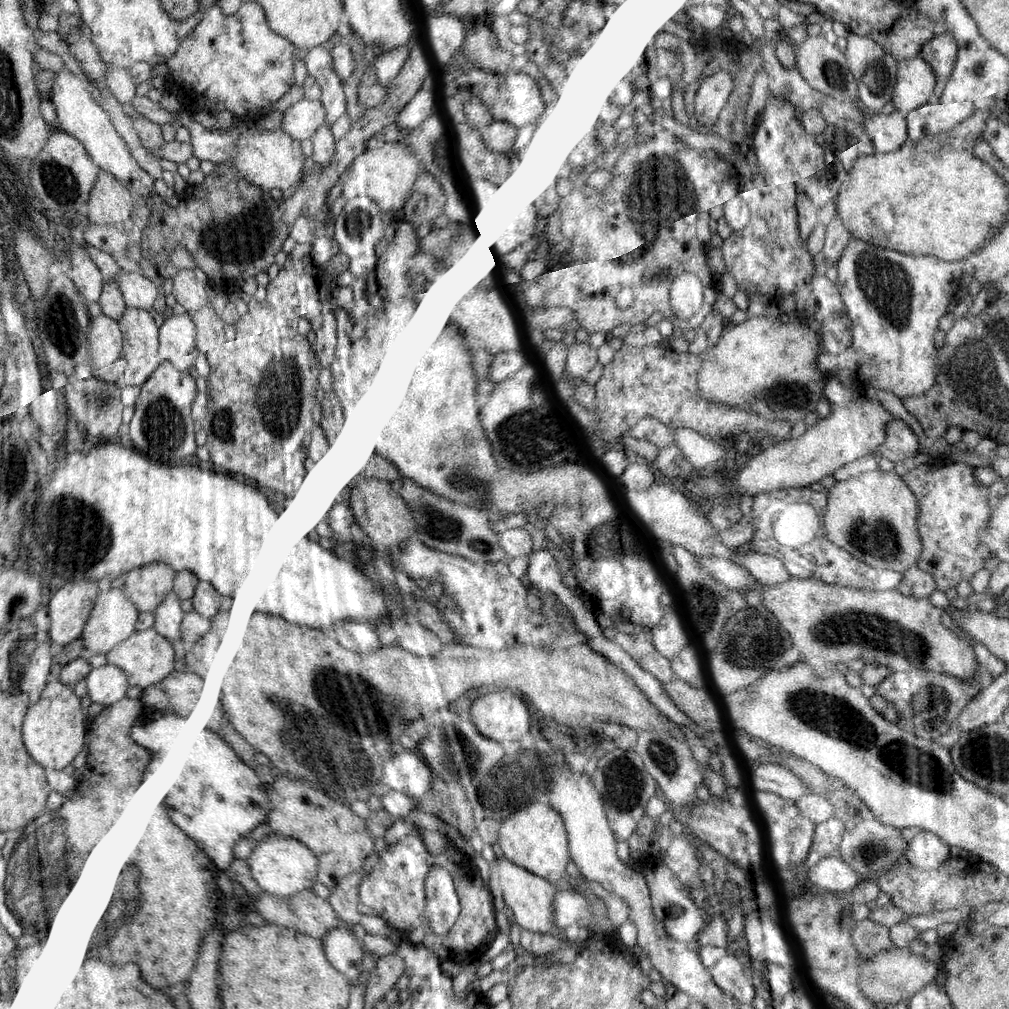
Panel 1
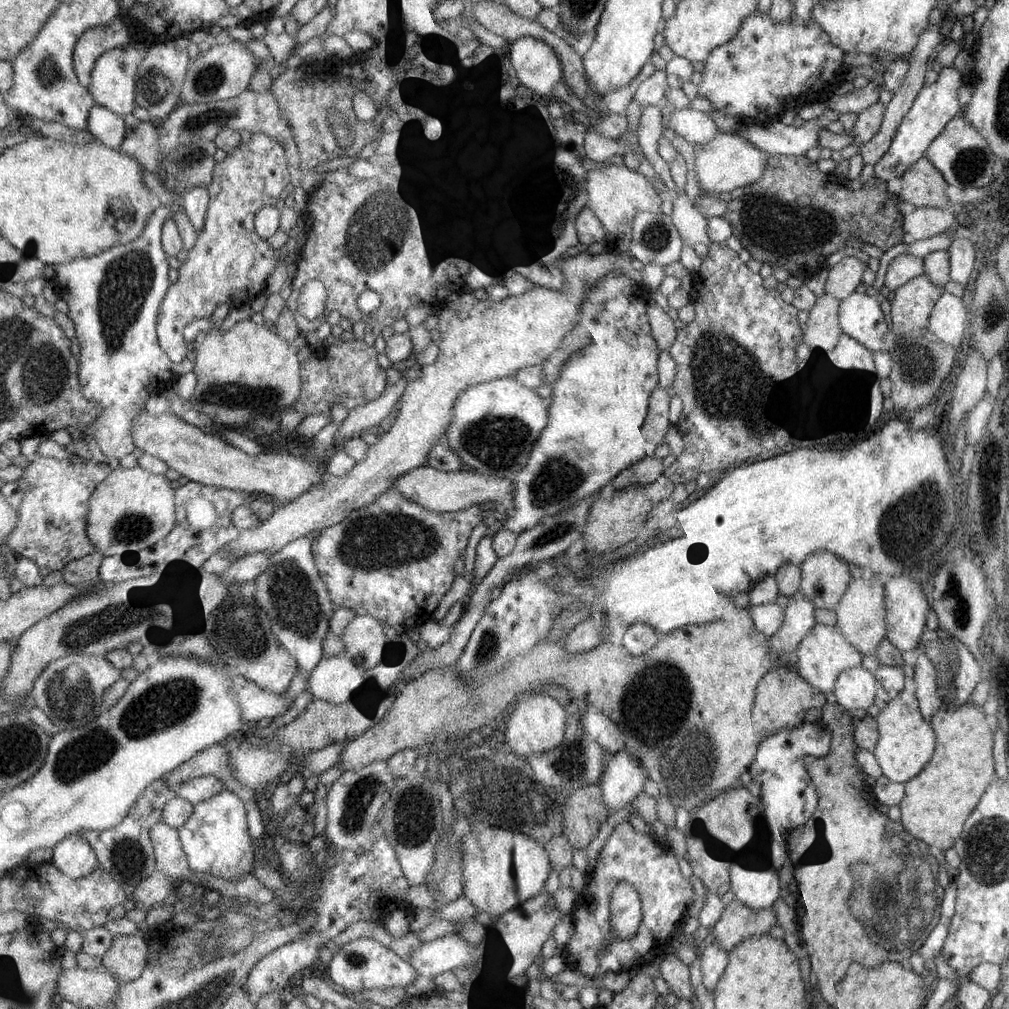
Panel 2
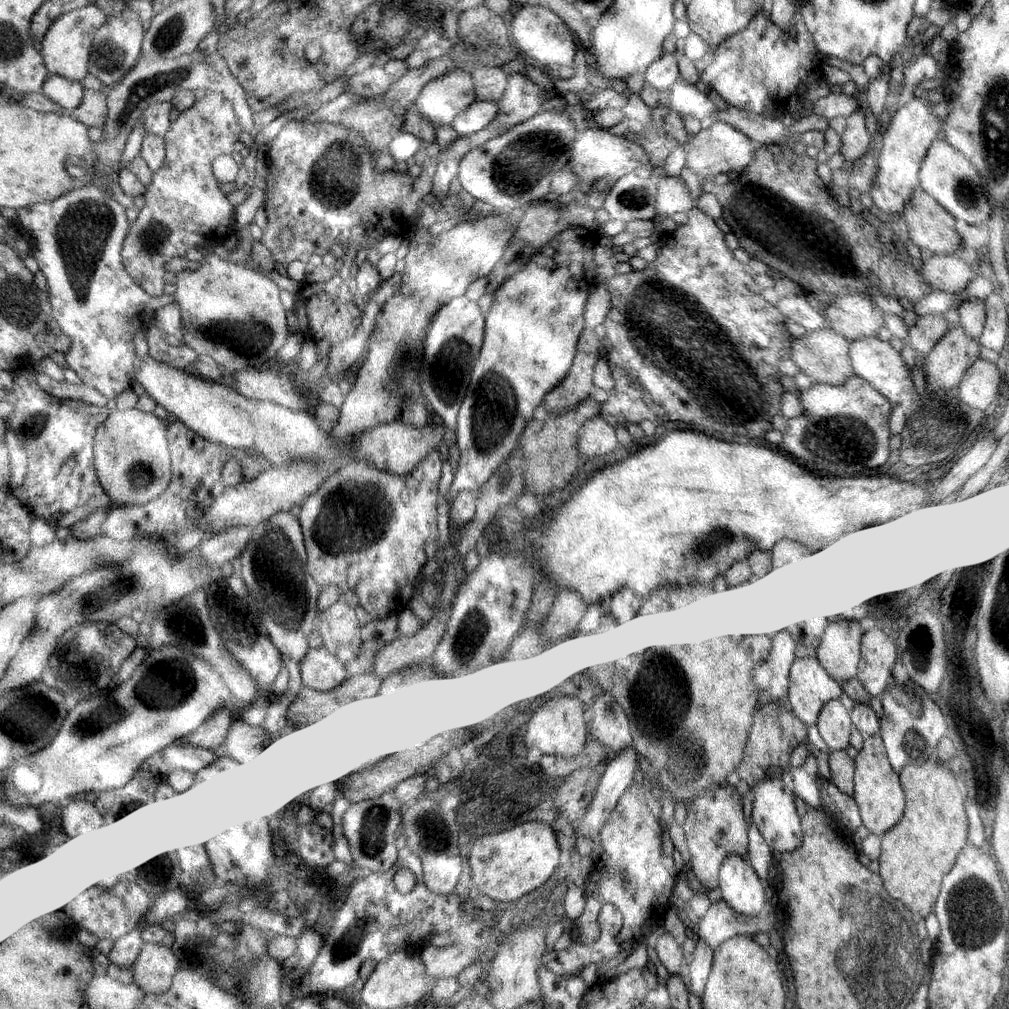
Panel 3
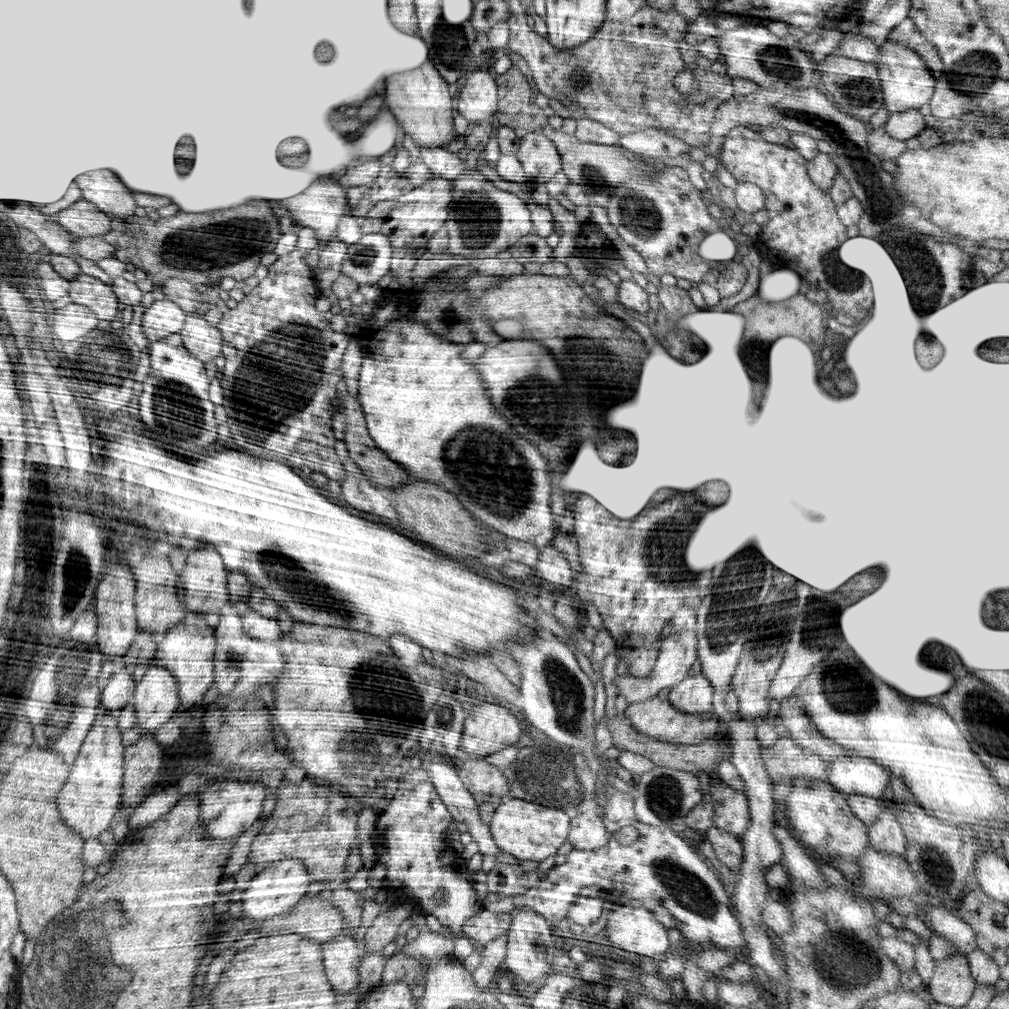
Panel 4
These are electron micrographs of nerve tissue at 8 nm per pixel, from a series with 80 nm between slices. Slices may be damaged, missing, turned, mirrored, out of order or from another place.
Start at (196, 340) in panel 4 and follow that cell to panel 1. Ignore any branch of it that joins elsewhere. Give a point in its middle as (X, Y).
(211, 340)

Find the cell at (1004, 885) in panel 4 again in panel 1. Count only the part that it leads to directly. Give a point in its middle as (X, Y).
(923, 850)

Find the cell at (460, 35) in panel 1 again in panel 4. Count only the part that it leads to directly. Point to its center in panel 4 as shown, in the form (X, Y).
(478, 99)

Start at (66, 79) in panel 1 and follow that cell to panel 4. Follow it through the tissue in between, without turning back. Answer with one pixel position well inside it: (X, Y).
(104, 192)

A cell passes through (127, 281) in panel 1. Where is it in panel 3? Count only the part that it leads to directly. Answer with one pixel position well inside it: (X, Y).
(929, 329)

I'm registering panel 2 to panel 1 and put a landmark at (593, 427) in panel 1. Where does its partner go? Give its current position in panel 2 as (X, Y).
(383, 416)

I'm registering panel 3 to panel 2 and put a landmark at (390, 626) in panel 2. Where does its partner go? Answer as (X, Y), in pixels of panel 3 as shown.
(368, 618)

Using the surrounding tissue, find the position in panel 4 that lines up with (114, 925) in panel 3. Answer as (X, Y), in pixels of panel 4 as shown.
(990, 939)

